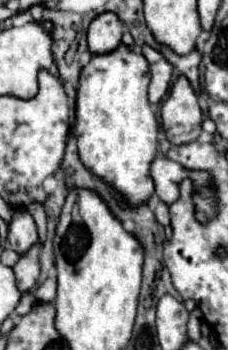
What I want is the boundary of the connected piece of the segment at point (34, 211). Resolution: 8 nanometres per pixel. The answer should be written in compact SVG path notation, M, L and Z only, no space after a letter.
M32 203L24 207L24 209L33 216L38 228L38 242L43 245L47 236L47 215L43 205L40 203Z

